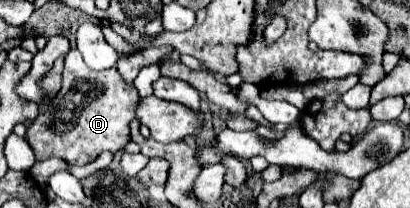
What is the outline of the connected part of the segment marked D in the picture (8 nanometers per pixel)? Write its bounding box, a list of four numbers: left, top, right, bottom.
[26,49,140,165]

